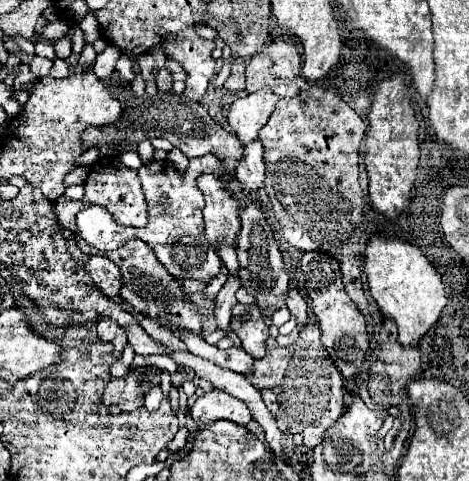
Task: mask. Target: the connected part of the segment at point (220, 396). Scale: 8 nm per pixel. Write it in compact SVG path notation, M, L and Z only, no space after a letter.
M213 389L211 393L201 395L191 409L191 417L203 425L219 419L227 419L237 425L247 425L251 421L247 405L221 389Z

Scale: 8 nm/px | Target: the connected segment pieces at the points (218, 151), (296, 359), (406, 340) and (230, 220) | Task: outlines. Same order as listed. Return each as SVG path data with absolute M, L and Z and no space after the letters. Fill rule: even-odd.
M157 91L155 97L151 99L145 97L143 103L141 99L133 99L133 97L127 99L123 103L123 115L117 123L97 127L97 129L85 129L83 145L85 149L99 147L101 155L115 155L119 149L125 149L125 151L135 149L135 141L141 143L153 137L169 139L189 159L203 157L205 153L213 153L221 161L221 173L225 183L235 177L237 161L241 161L243 157L243 145L239 143L237 137L233 137L233 133L225 131L219 123L215 123L201 103L189 101L185 95L177 95L173 91Z
M317 323L305 325L299 333L299 339L289 347L279 347L273 337L265 341L267 353L263 359L255 359L253 371L245 373L245 379L257 389L269 387L277 395L279 411L277 411L277 423L280 430L285 433L299 433L303 435L303 445L313 449L327 427L333 425L333 421L339 419L343 411L343 377L339 369L333 365L333 359L329 353L325 353L325 347L321 345L321 329ZM303 401L309 401L309 407L303 409Z
M373 235L365 249L365 275L381 313L397 323L401 345L417 343L431 329L431 325L435 325L447 303L439 273L425 253L409 241Z
M201 173L201 177L197 177L197 187L205 197L203 217L207 239L211 241L213 247L217 247L219 241L235 245L237 233L241 229L239 203L211 173Z

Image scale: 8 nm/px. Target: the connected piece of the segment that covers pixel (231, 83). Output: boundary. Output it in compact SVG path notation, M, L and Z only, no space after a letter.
M235 63L233 71L229 75L229 79L225 81L225 87L229 91L241 91L245 89L245 65L243 63Z

